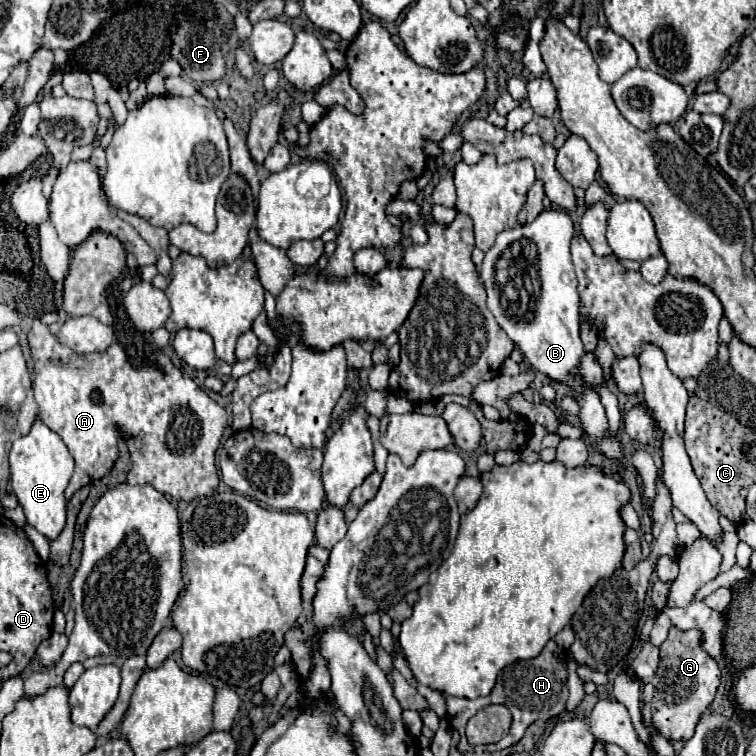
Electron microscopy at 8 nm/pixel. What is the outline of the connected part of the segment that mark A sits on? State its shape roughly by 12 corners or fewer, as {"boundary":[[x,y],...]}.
{"boundary":[[32,324],[38,416],[76,470],[184,502],[220,480],[228,414],[164,352],[88,364]]}

